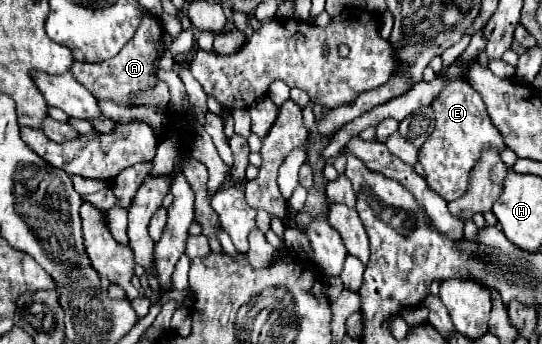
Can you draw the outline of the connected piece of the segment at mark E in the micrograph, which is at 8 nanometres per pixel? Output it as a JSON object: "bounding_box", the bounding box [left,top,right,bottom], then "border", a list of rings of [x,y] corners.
{"bounding_box":[418,80,506,202],"border":[[[456,80],[454,84],[448,84],[430,106],[436,114],[436,126],[430,138],[420,146],[418,160],[424,166],[428,186],[436,190],[444,200],[452,202],[466,194],[472,168],[480,162],[480,154],[490,148],[502,152],[506,150],[506,144],[500,130],[492,124],[482,96],[472,88],[468,80]]]}

